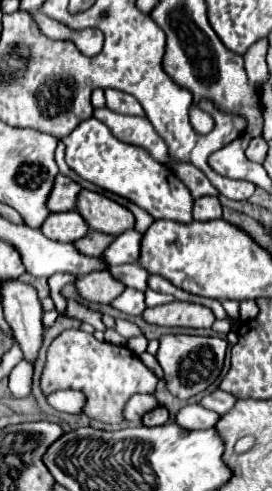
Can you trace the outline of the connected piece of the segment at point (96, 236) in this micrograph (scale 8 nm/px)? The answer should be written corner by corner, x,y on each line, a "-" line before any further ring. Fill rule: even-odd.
88,231
88,235
82,237
80,241
76,241
74,245
84,255
102,255
112,241
114,241
114,235
106,235
100,231

